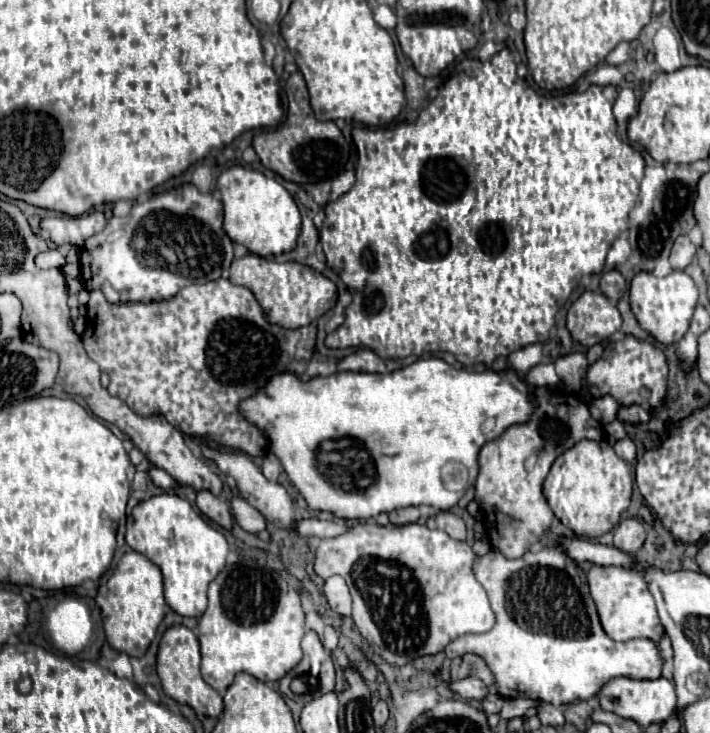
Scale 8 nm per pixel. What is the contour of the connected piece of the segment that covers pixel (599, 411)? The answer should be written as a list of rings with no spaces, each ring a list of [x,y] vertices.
[[[612,396],[598,398],[598,400],[594,400],[590,404],[590,414],[602,424],[610,424],[616,418],[616,414],[618,414],[618,404],[616,404],[616,400]]]

